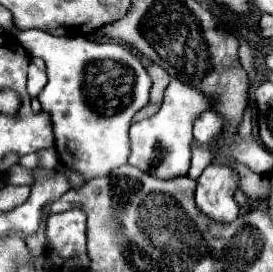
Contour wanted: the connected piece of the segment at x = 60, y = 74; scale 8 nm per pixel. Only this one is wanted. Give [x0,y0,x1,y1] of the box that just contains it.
[16,29,152,181]

